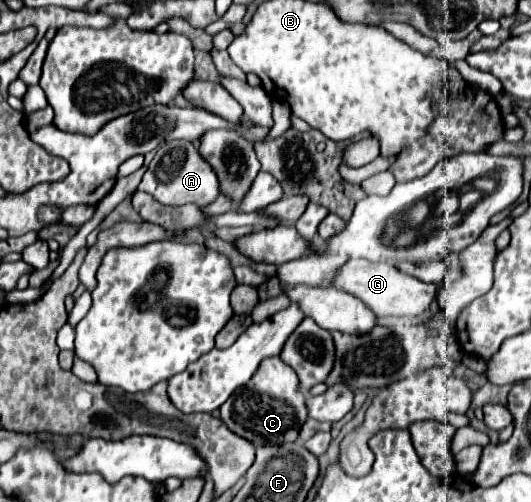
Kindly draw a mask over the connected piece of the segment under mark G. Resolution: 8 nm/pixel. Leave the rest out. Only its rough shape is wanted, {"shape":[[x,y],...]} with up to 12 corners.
{"shape":[[348,261],[334,287],[376,315],[418,317],[440,289],[390,263]]}

